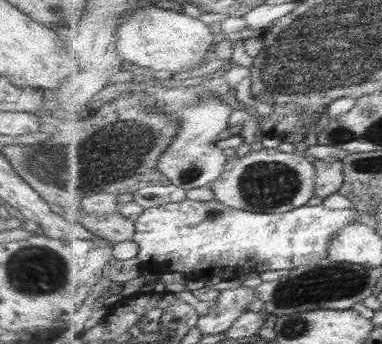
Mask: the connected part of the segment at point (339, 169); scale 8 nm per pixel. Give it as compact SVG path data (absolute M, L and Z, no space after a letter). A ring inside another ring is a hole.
M328 157L325 159L314 159L316 165L316 193L315 197L325 199L333 193L340 193L344 185L344 163L339 158Z

